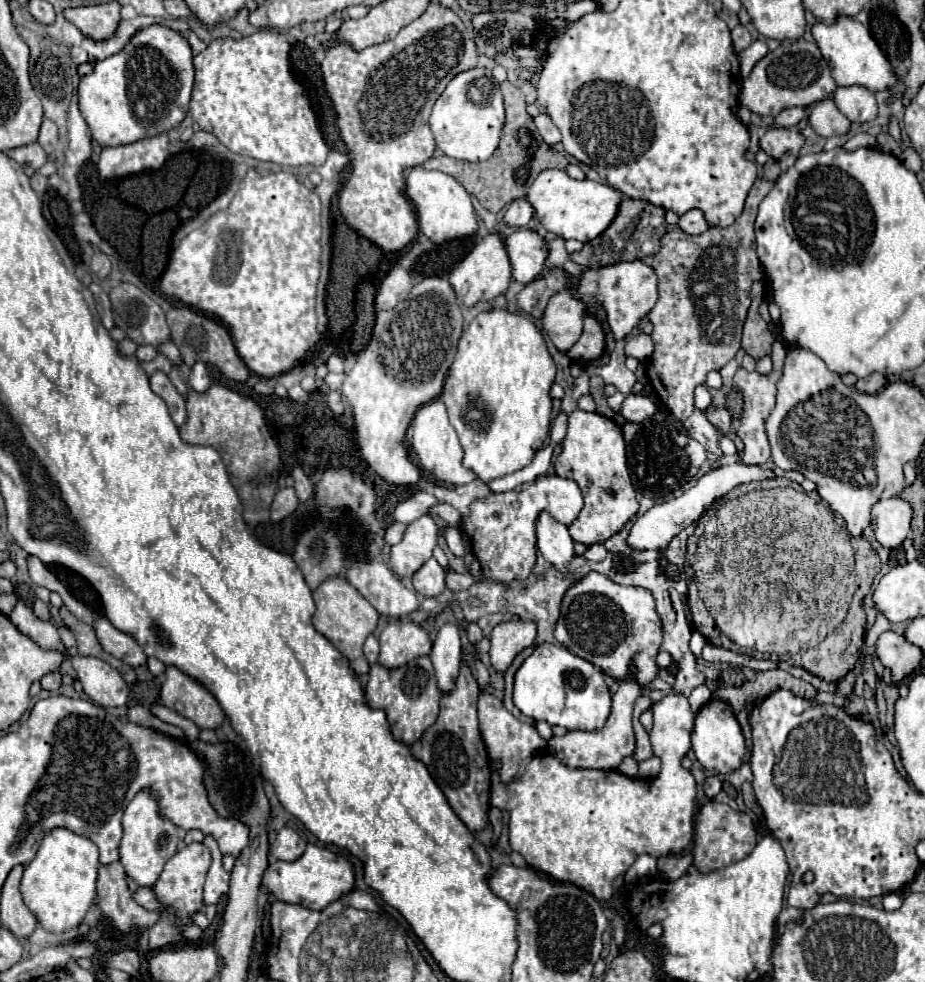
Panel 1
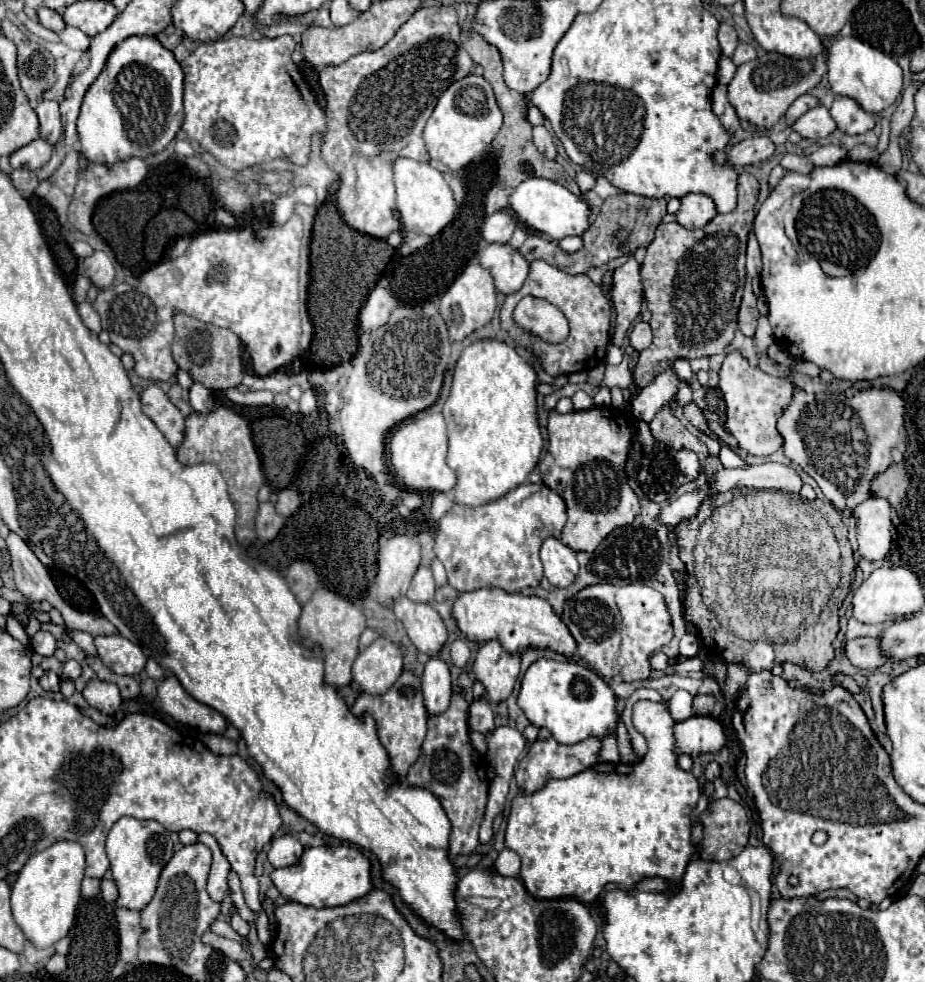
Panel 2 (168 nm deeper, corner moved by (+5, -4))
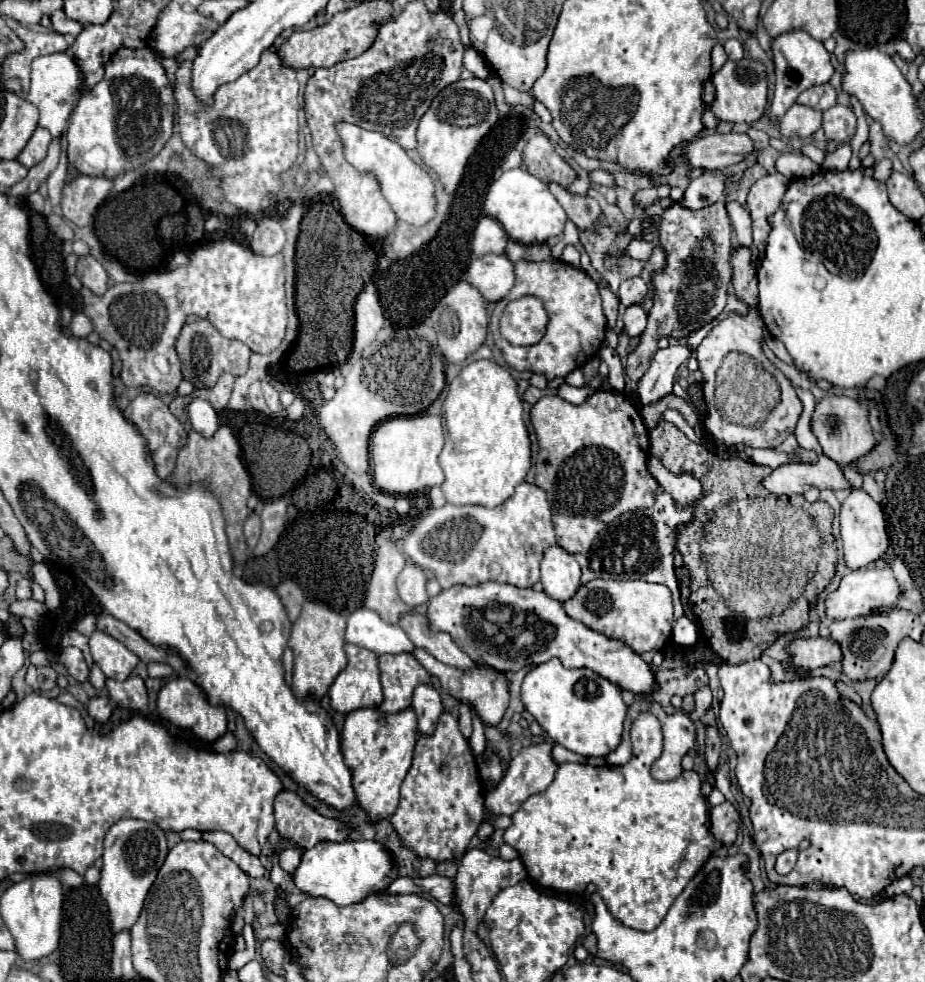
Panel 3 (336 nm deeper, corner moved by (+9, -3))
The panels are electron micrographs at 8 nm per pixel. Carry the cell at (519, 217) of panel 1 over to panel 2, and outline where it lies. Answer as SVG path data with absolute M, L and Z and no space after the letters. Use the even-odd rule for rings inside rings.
M497 211L485 219L481 235L485 237L485 243L509 243L511 235L515 231L515 225L517 223L515 223L511 213Z

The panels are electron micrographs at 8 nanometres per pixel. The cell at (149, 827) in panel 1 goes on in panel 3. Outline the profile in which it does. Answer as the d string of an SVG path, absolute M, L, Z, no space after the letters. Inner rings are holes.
M121 818L109 828L103 844L105 844L105 852L103 852L103 870L101 870L99 890L109 906L111 926L115 932L119 932L119 930L131 928L139 918L145 896L151 884L155 882L157 872L167 856L167 836L153 822Z

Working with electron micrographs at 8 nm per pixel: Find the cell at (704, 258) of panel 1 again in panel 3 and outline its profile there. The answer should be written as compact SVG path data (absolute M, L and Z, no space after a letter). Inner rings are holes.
M717 202L709 208L703 210L685 210L679 204L673 204L671 208L667 208L657 224L659 230L659 246L665 252L665 266L657 272L653 272L651 276L651 286L655 288L653 294L653 308L649 310L649 322L645 332L641 334L641 342L639 346L629 354L627 364L625 364L625 372L631 380L639 380L647 368L651 366L653 354L659 350L659 340L661 338L675 338L675 340L683 340L687 338L691 332L703 328L705 324L713 322L725 308L727 304L727 292L731 288L731 278L733 278L733 268L729 266L731 256L733 256L733 228L731 228L731 218L725 210L725 204Z

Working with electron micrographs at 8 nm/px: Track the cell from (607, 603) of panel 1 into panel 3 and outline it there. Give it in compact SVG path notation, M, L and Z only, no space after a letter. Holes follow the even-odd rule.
M591 580L581 586L569 602L563 604L569 618L583 622L587 628L605 634L611 640L625 642L635 654L647 650L661 650L671 638L673 604L667 586L649 582L617 582L617 580Z

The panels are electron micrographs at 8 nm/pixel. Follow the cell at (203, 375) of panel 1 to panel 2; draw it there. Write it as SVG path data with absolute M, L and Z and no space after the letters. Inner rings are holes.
M195 383L191 389L189 389L189 403L193 407L195 413L209 413L213 411L215 407L215 401L213 401L213 395L207 387L203 387L201 383Z

